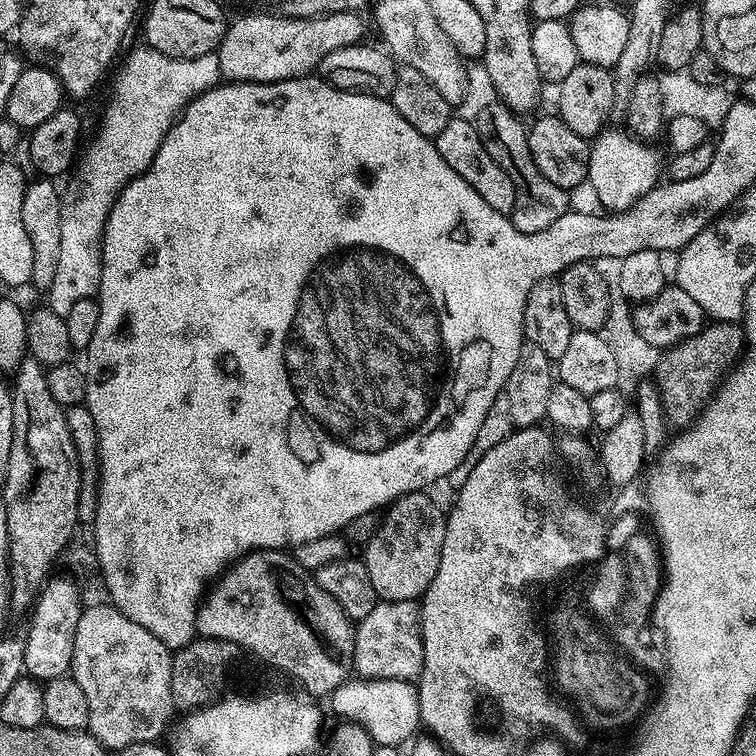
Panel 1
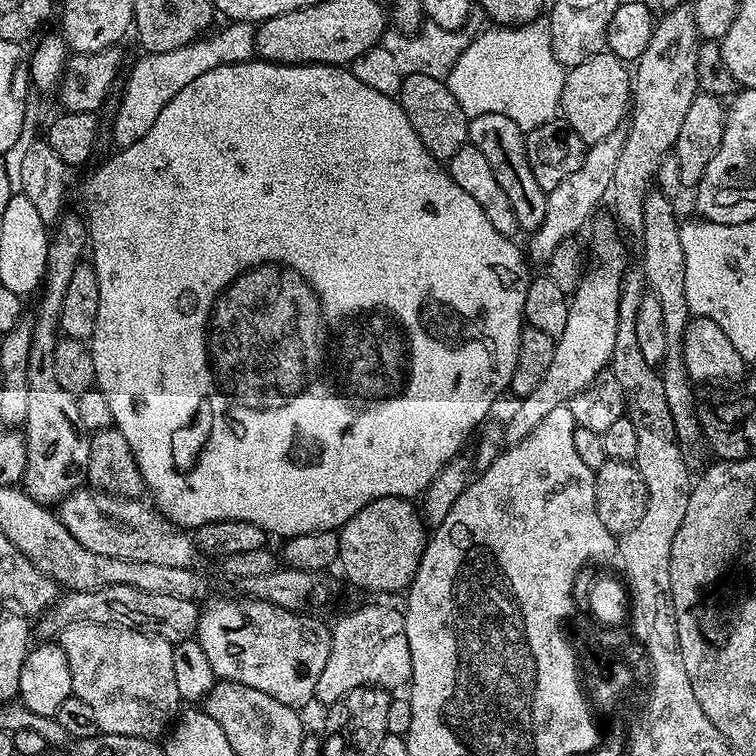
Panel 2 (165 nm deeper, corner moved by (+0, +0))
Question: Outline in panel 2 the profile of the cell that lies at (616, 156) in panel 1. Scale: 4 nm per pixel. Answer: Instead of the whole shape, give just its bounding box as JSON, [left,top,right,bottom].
[503,236,624,446]

